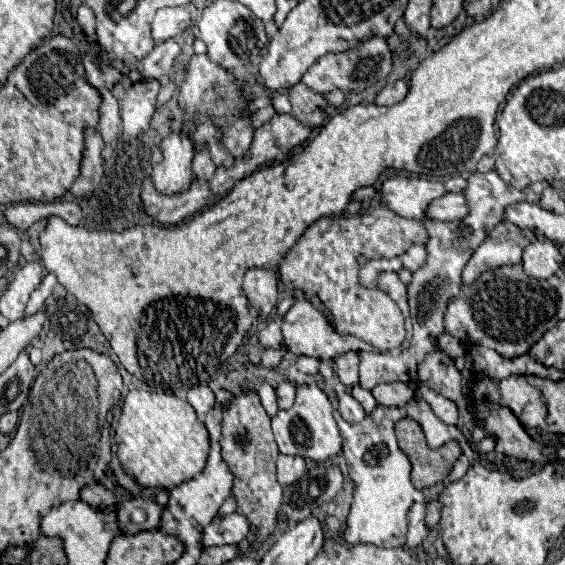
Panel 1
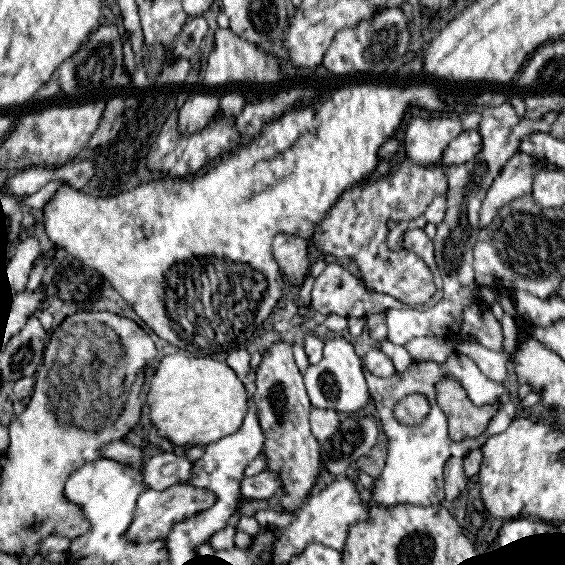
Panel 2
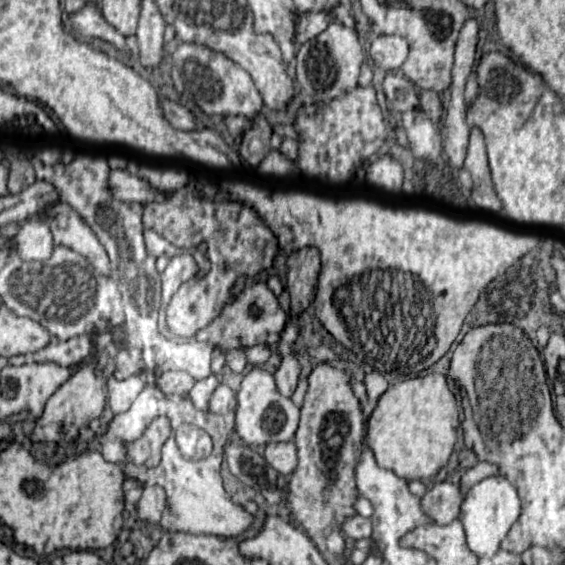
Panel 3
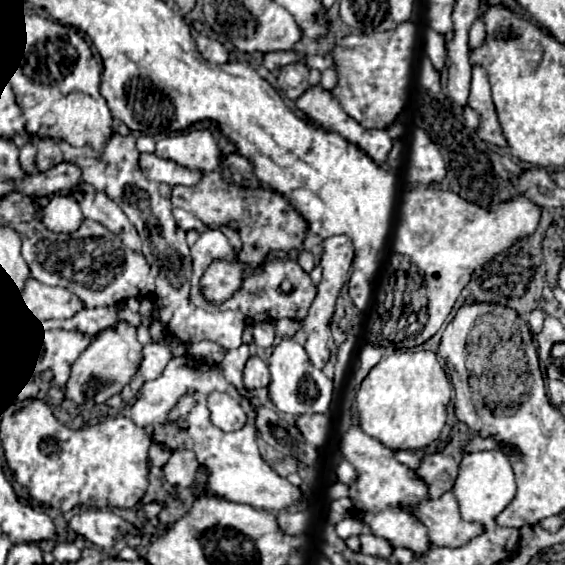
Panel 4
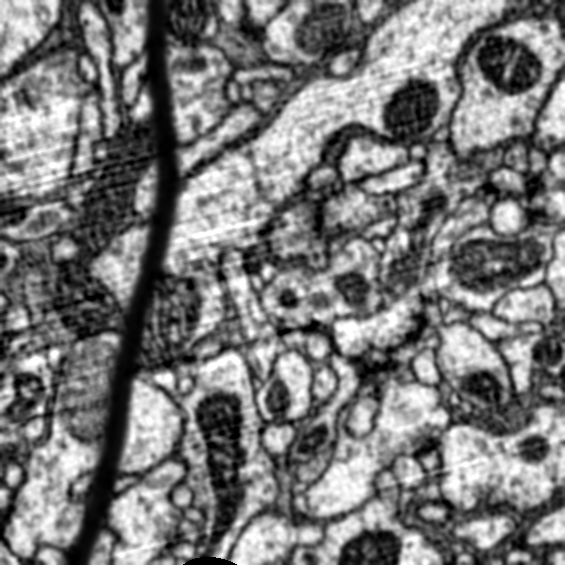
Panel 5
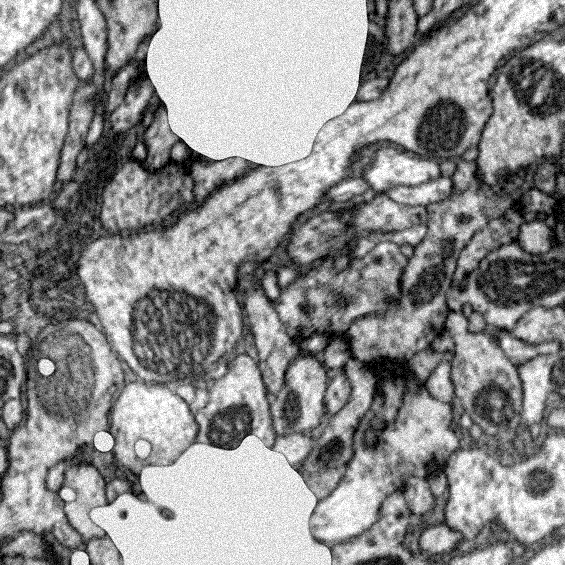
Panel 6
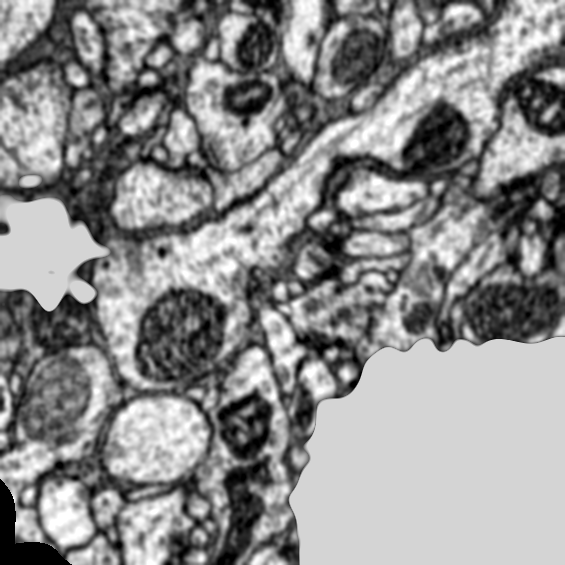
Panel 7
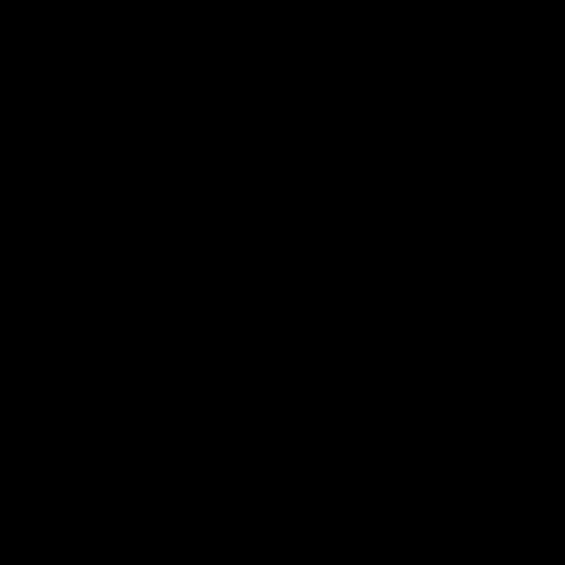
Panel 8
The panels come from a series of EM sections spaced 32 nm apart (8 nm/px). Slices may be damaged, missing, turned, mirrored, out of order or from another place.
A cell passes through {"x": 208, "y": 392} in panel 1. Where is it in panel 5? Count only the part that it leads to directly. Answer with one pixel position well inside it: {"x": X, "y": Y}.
{"x": 167, "y": 379}

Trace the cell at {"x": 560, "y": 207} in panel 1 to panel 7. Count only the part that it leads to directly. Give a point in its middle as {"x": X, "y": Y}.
{"x": 551, "y": 185}

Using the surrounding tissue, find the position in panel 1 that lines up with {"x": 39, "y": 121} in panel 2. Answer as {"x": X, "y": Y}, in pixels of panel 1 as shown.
{"x": 15, "y": 165}

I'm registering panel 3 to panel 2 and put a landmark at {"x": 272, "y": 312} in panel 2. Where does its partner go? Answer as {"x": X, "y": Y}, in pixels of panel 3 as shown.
{"x": 329, "y": 335}

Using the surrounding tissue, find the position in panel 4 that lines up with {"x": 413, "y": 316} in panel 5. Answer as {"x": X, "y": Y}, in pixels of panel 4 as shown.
{"x": 165, "y": 310}

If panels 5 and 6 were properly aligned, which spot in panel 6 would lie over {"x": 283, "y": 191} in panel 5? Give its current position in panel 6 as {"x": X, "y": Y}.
{"x": 308, "y": 202}

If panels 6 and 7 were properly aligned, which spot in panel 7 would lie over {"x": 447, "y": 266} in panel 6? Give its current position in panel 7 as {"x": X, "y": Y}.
{"x": 438, "y": 294}

